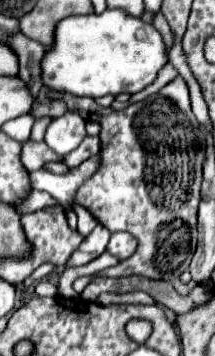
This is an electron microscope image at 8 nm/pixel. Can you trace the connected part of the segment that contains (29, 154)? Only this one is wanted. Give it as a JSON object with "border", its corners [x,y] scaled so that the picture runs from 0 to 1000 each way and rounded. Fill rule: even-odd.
{"border":[[[121,393],[93,404],[102,410],[102,427],[93,427],[93,444],[102,444],[102,461],[121,466],[130,483],[167,483],[205,455],[233,455],[233,449],[270,449],[270,438],[251,438],[251,427],[214,410],[214,399],[158,399],[158,393]]]}

